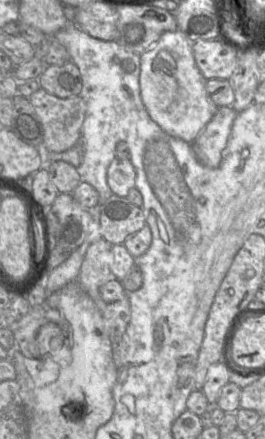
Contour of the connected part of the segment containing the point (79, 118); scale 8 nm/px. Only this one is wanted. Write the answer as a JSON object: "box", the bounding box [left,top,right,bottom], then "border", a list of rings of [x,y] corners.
{"box":[28,88,86,152],"border":[[[39,88],[28,99],[43,126],[43,152],[63,152],[80,144],[86,115],[81,96],[59,98]]]}

